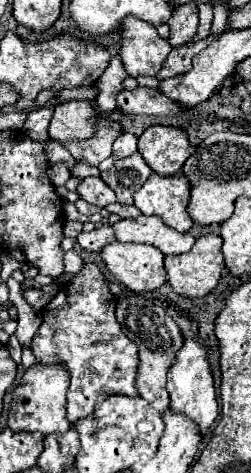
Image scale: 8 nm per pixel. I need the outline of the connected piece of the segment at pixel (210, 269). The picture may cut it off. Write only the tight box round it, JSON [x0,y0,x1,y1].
[164,234,224,298]

